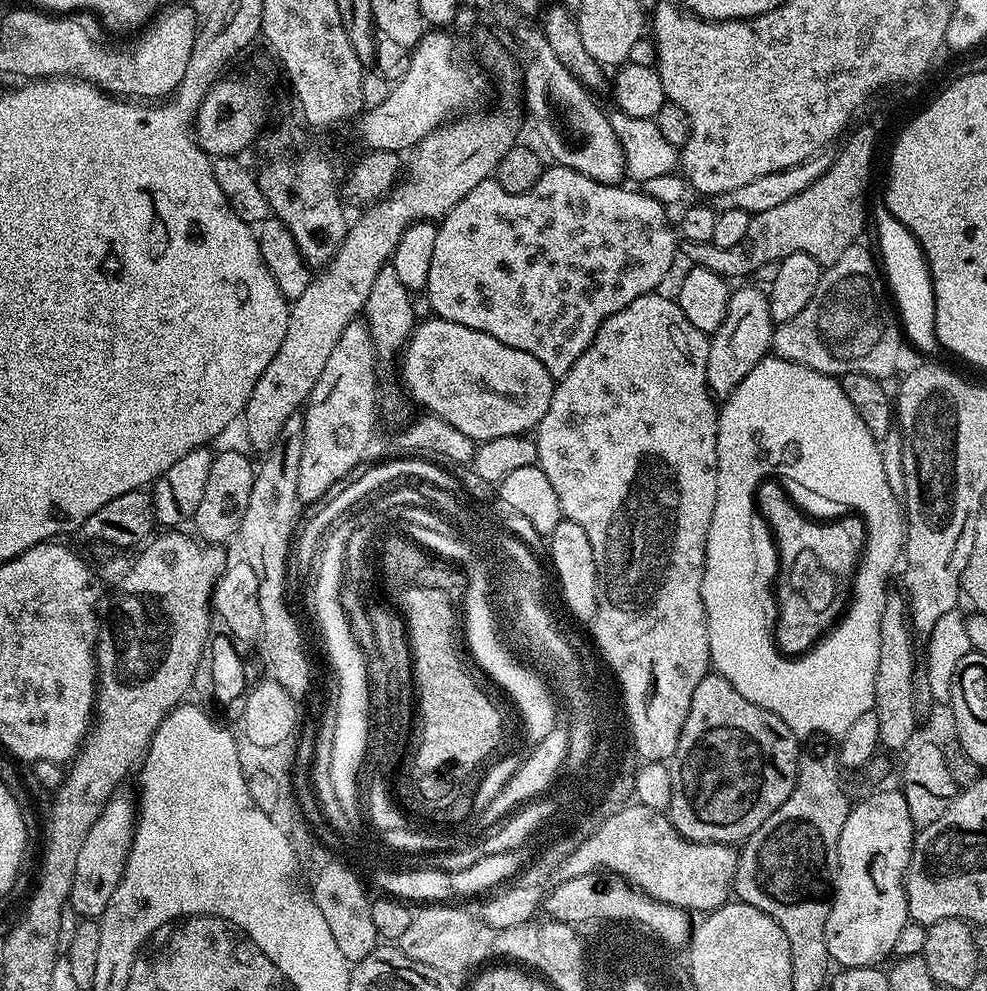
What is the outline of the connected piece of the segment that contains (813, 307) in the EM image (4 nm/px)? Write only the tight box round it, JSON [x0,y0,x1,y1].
[771,242,906,382]

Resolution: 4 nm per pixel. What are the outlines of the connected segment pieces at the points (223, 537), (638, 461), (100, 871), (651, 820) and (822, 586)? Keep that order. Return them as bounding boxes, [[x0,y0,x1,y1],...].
[[194,452,256,546],[534,294,718,762],[68,795,137,918],[557,802,739,912],[756,478,866,654]]

